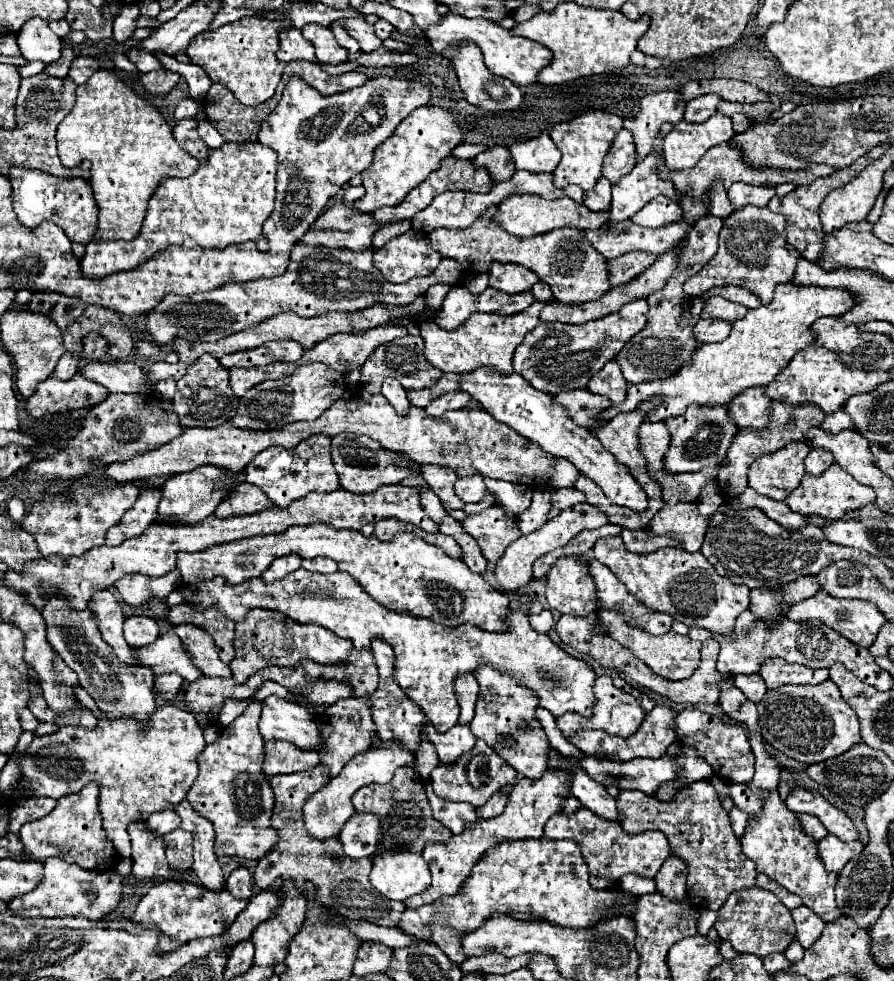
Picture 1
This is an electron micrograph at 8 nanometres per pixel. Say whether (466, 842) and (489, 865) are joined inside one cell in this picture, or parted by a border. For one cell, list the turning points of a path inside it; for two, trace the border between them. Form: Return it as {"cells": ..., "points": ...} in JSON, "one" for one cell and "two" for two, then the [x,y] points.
{"cells":"two","points":[[459,891],[460,888],[463,888],[464,880],[469,879],[472,868],[483,858],[483,855],[488,850],[498,847],[505,841],[520,840]]}

